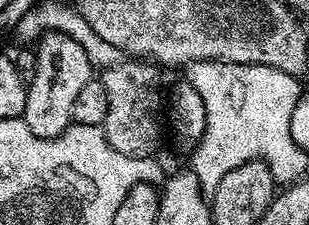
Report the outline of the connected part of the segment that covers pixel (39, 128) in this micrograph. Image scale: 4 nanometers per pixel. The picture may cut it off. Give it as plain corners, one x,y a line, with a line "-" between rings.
48,31
44,33
37,41
35,51
37,53
37,69
35,70
35,78
27,86
27,106
23,119
31,128
32,134
39,138
51,139
63,134
74,123
73,107
75,102
81,99
83,86
87,86
87,82
94,79
95,69
93,63
87,58
83,46
79,46
79,42
75,42
62,32

